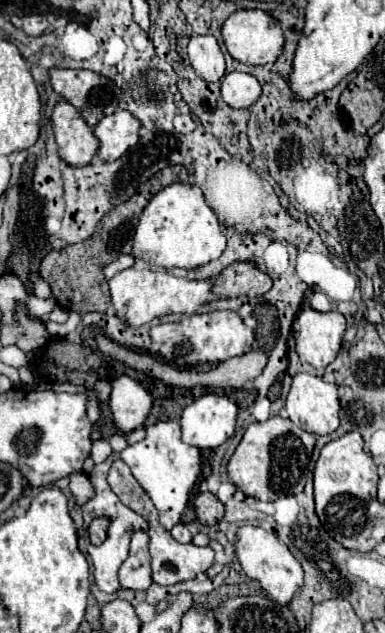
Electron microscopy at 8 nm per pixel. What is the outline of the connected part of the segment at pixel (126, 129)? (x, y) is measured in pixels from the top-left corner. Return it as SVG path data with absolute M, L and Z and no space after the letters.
M118 108L114 114L102 118L94 128L94 136L100 142L98 156L104 162L118 160L128 148L132 148L140 140L138 130L140 122L128 110Z

